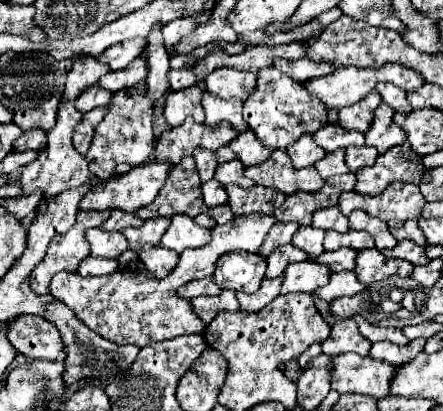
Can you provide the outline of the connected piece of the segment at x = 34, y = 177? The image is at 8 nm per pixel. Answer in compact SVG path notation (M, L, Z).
M59 103L57 125L47 135L47 147L39 153L39 157L33 163L29 163L27 167L23 167L23 173L21 173L21 189L23 189L23 195L31 195L37 189L43 191L43 199L41 199L39 207L35 209L35 215L43 215L43 211L47 207L47 199L55 199L55 195L59 195L61 191L75 189L75 187L91 181L91 173L87 169L87 159L83 155L79 155L75 151L73 143L71 143L73 129L81 121L81 117L83 115L75 109L73 103Z

